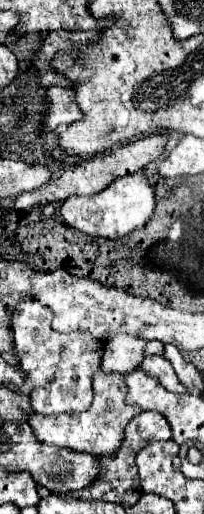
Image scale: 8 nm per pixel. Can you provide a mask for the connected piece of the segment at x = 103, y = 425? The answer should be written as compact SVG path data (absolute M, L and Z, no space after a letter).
M99 370L93 376L93 404L87 412L83 414L73 414L73 416L31 416L29 424L35 432L35 436L43 444L53 444L53 446L63 446L71 448L77 452L87 452L93 456L115 456L115 452L121 448L123 442L123 430L131 422L133 416L143 412L139 406L129 406L125 404L125 386L123 386L123 376L121 374L105 374Z

